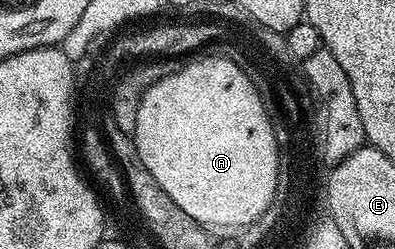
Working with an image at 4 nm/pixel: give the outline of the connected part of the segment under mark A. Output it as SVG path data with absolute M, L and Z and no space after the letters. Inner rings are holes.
M226 56L196 58L147 88L131 137L143 168L167 192L170 203L183 208L191 220L208 228L252 227L279 194L276 134L255 84L239 64Z

